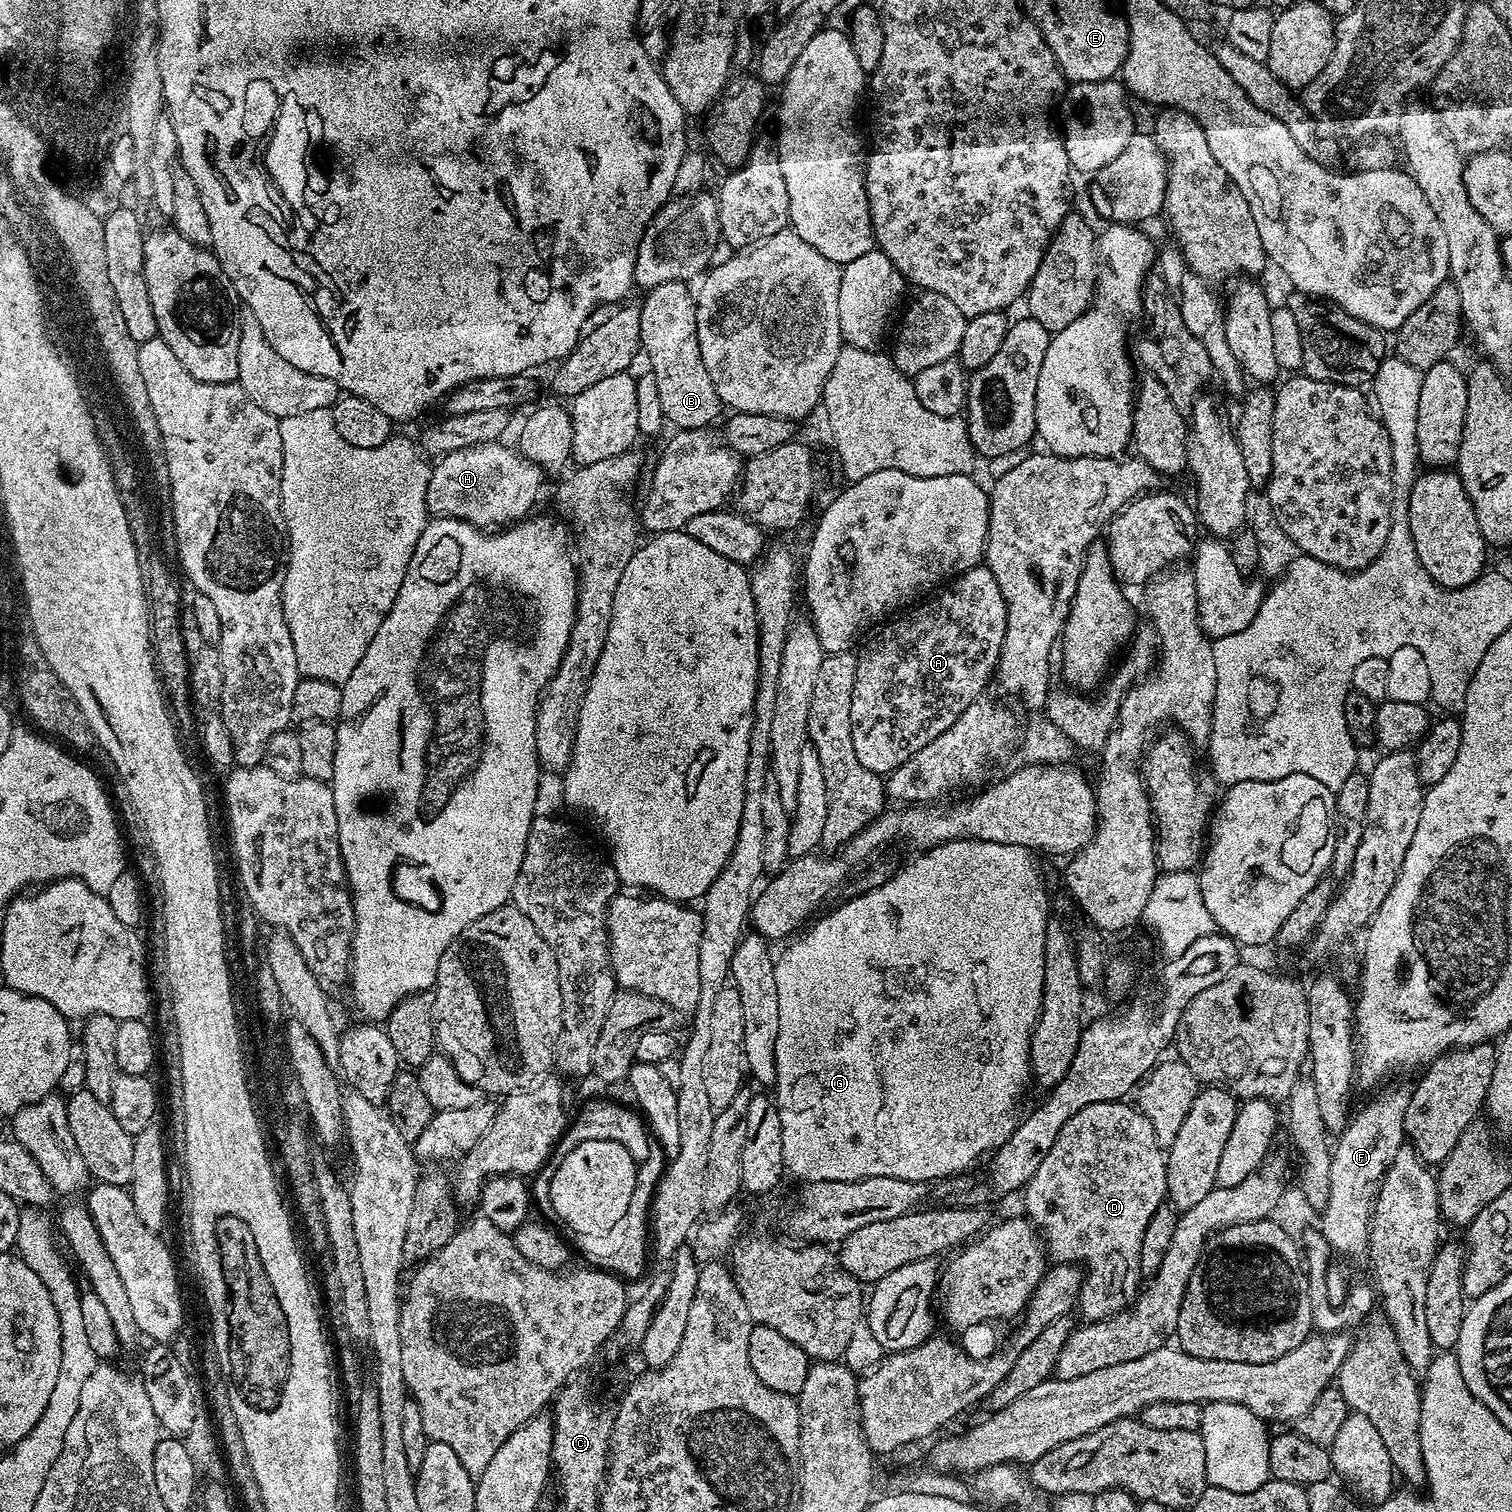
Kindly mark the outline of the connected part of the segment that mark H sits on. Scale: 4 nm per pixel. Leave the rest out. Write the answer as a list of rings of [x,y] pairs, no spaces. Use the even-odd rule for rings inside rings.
[[[505,444],[471,445],[441,455],[432,464],[426,488],[429,513],[436,518],[449,516],[464,520],[485,530],[503,530],[525,519],[533,511],[546,473],[537,464],[525,460],[515,447],[507,448]]]

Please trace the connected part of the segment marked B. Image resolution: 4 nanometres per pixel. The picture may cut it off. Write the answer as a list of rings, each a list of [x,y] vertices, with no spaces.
[[[687,281],[664,282],[661,286],[649,289],[644,304],[640,306],[640,340],[644,356],[650,362],[650,372],[658,385],[658,398],[661,399],[665,419],[677,429],[698,429],[712,426],[724,411],[724,405],[713,379],[701,356],[699,332],[697,330],[697,304],[691,285]]]

